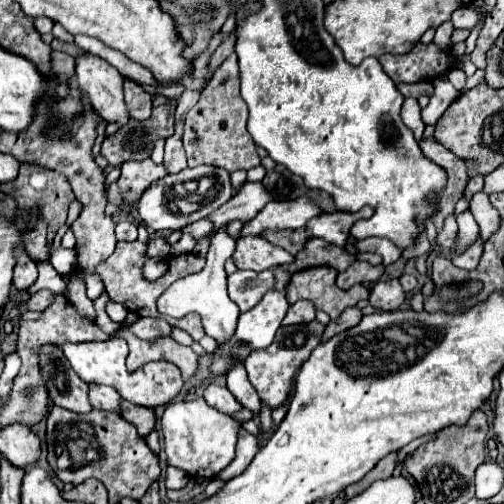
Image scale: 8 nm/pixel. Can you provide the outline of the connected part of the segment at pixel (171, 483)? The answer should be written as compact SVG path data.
M168 467L168 471L166 471L166 485L170 489L182 489L186 485L186 481L188 481L188 475L182 469Z

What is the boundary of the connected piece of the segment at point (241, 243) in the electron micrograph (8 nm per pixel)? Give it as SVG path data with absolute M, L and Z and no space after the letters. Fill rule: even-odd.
M249 235L238 239L232 259L238 269L252 269L252 271L294 263L294 257L288 251L274 247L260 235Z

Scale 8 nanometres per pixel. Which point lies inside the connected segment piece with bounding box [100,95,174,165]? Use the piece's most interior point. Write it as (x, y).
(133, 142)

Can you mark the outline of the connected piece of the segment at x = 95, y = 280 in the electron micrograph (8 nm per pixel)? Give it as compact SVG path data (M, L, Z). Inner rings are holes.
M84 271L84 281L86 281L86 293L88 293L90 299L94 299L94 297L98 297L102 293L104 285L102 285L102 279L98 277L98 273L90 275L90 273Z

